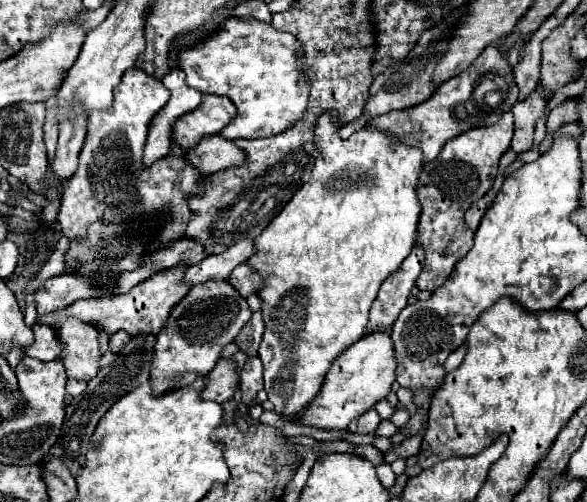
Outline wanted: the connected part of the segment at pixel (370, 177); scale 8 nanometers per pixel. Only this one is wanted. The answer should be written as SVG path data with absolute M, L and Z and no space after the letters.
M330 111L318 117L314 145L320 157L316 159L312 175L266 231L256 237L258 253L248 259L248 263L264 275L264 287L258 291L266 323L258 349L258 357L264 363L264 389L274 405L274 413L290 421L298 421L318 397L332 361L366 333L368 313L382 281L402 265L416 245L422 213L416 193L422 173L422 149L408 147L398 141L398 137L376 127L362 127L350 135L350 139L340 139L340 127Z

